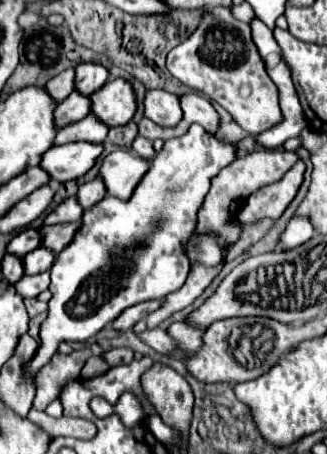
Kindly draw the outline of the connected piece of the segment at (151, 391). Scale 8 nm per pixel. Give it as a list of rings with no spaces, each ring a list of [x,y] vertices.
[[[155,362],[149,372],[141,376],[141,386],[149,402],[157,406],[163,422],[179,428],[187,436],[193,410],[193,392],[189,382],[171,366]]]

